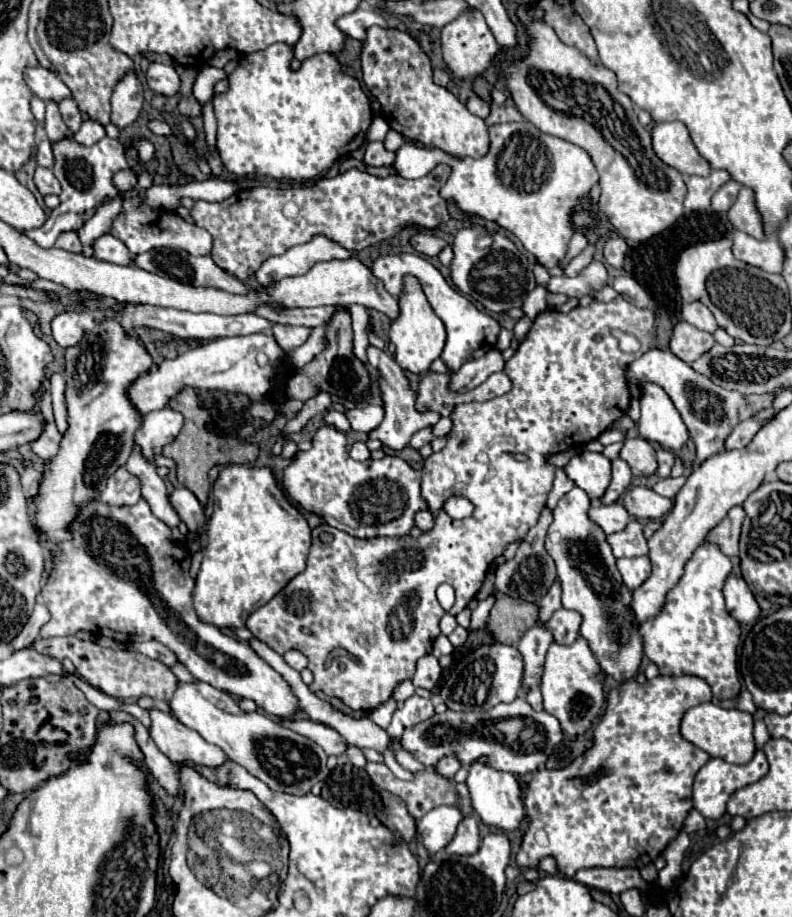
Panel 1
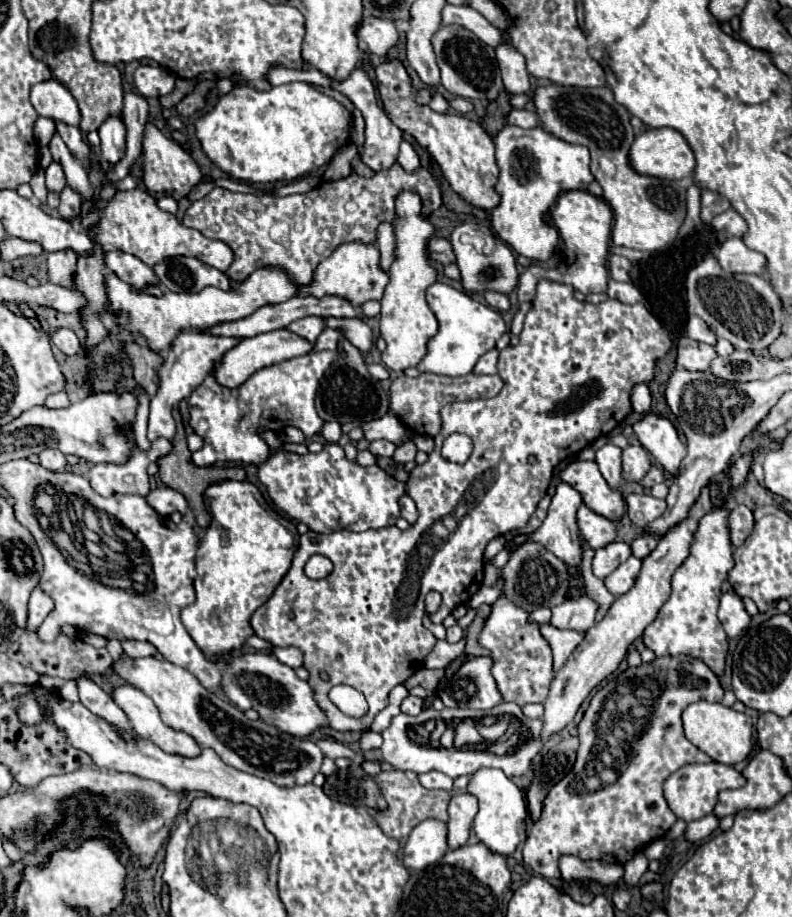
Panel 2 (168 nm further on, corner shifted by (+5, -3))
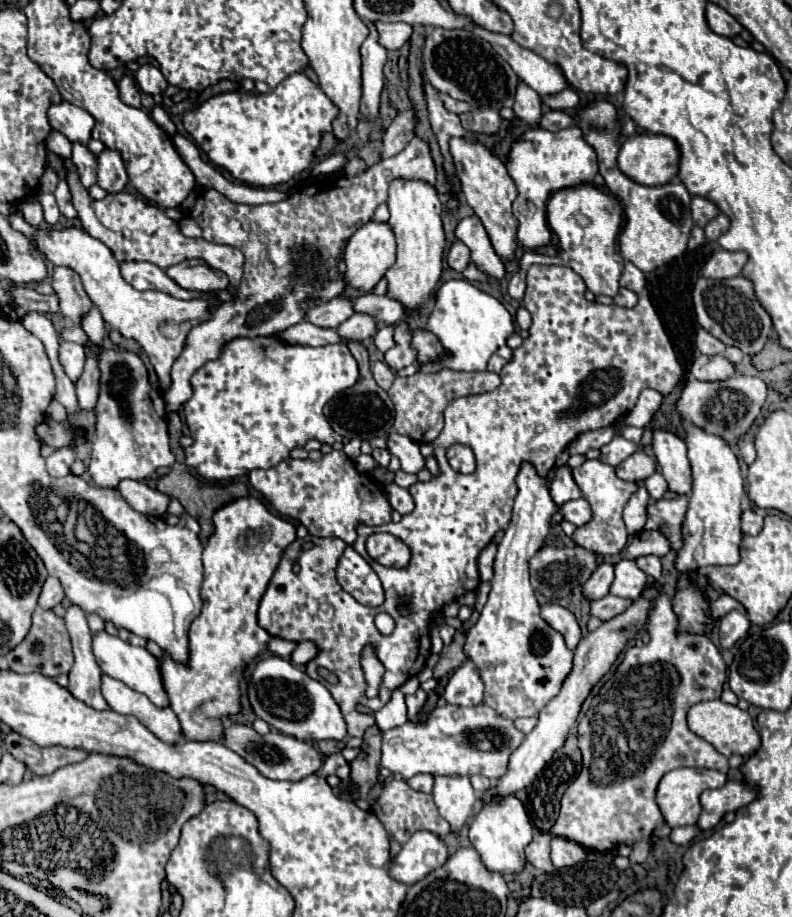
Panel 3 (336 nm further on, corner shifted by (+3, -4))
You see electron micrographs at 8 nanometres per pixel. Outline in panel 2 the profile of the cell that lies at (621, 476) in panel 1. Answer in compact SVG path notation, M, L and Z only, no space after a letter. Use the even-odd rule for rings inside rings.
M606 443L604 447L600 447L596 451L596 463L600 467L600 473L604 475L604 479L612 485L612 487L620 487L620 473L622 473L622 449L612 445L612 443Z

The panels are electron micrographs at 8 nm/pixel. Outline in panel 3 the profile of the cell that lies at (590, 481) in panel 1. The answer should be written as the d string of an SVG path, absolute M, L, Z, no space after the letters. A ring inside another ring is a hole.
M586 460L582 466L572 470L572 476L574 476L578 488L582 490L582 496L592 506L592 522L588 526L582 526L576 530L574 542L578 546L592 550L592 552L598 552L598 554L612 556L612 554L622 552L624 546L628 544L628 530L626 530L624 520L622 520L622 510L624 510L626 502L630 500L630 496L636 492L638 484L620 480L616 476L614 468L600 462L600 460Z

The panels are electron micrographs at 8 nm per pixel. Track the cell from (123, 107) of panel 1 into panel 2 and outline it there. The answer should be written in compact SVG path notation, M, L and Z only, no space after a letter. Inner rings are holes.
M110 117L106 119L106 123L98 129L100 133L100 157L114 165L122 159L124 151L126 151L126 127L120 121L120 117Z

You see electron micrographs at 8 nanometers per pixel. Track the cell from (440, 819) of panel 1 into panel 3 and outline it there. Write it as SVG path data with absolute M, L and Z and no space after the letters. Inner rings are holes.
M428 830L414 832L402 846L400 854L392 860L390 876L404 884L416 884L428 872L440 868L448 860L448 848L444 840Z

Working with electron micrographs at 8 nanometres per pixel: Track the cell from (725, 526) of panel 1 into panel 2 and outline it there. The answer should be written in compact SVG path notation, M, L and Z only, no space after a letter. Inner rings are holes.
M736 505L730 513L730 533L732 533L732 545L740 547L754 529L754 515L748 507Z

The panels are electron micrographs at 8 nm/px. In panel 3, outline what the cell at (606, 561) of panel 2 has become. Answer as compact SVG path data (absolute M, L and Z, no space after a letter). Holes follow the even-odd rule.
M604 562L600 564L594 574L588 578L588 582L584 584L584 594L588 600L598 600L602 596L608 594L608 588L614 580L614 564Z

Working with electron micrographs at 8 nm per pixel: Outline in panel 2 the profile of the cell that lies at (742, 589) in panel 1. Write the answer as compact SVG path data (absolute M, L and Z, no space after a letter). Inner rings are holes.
M724 593L720 597L718 619L728 637L736 637L742 629L746 629L750 625L750 615L746 613L742 599L736 593Z

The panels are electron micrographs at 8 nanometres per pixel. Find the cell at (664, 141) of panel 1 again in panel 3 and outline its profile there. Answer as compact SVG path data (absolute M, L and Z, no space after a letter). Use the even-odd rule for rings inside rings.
M636 134L632 138L628 138L618 154L618 168L634 182L638 184L646 184L646 186L660 186L660 184L668 184L680 168L680 148L676 144L674 138L664 136L664 134Z

